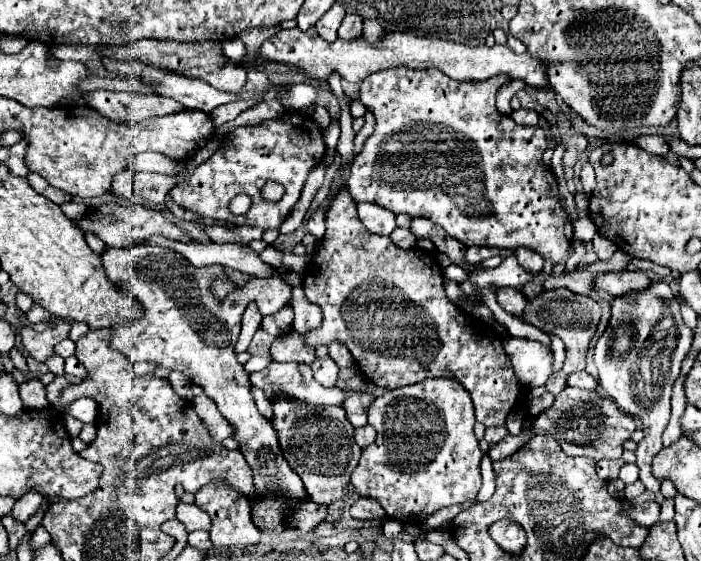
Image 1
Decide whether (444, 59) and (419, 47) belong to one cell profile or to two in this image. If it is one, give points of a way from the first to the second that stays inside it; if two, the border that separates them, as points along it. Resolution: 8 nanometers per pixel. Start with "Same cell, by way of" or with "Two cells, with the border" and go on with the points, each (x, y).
Same cell, by way of (431, 50)

